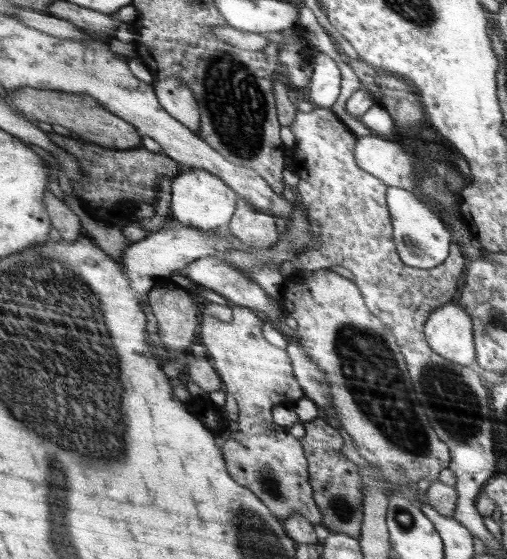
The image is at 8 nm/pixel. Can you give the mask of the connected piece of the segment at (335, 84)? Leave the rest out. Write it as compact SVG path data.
M321 52L315 57L314 79L309 91L316 107L331 108L340 95L341 75L337 63Z

